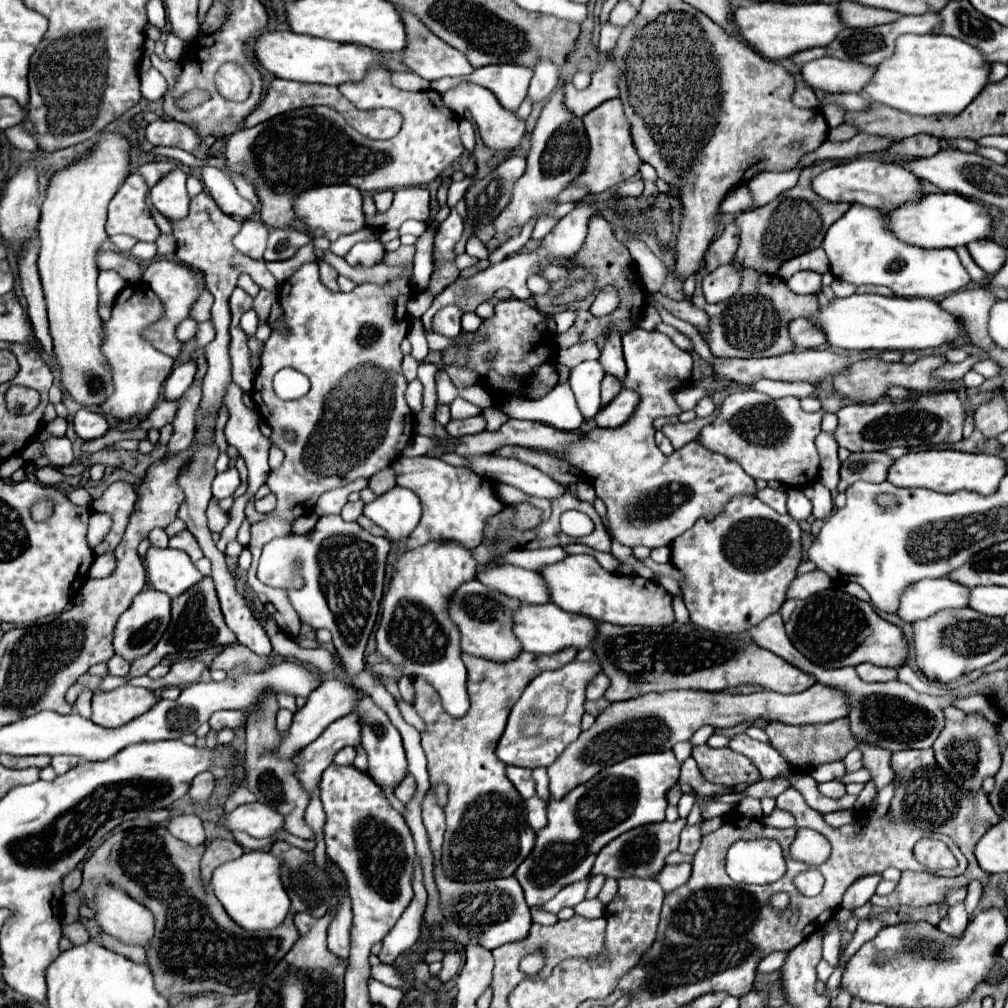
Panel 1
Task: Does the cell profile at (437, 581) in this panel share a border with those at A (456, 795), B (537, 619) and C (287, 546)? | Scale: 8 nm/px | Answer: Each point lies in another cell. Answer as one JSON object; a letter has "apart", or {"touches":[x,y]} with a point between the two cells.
{"A":{"touches":[440,697]},"B":"apart","C":{"touches":[379,612]}}

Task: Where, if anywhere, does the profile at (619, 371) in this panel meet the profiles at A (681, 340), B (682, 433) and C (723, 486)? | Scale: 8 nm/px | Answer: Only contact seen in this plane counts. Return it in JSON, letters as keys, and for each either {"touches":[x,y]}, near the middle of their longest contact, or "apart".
{"A":"apart","B":"apart","C":{"touches":[623,357]}}

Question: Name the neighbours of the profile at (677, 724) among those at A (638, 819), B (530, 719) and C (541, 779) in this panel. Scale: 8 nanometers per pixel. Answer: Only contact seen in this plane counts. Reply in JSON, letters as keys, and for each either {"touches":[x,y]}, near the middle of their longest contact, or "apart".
{"A":{"touches":[606,767]},"B":{"touches":[564,749]},"C":{"touches":[548,781]}}

